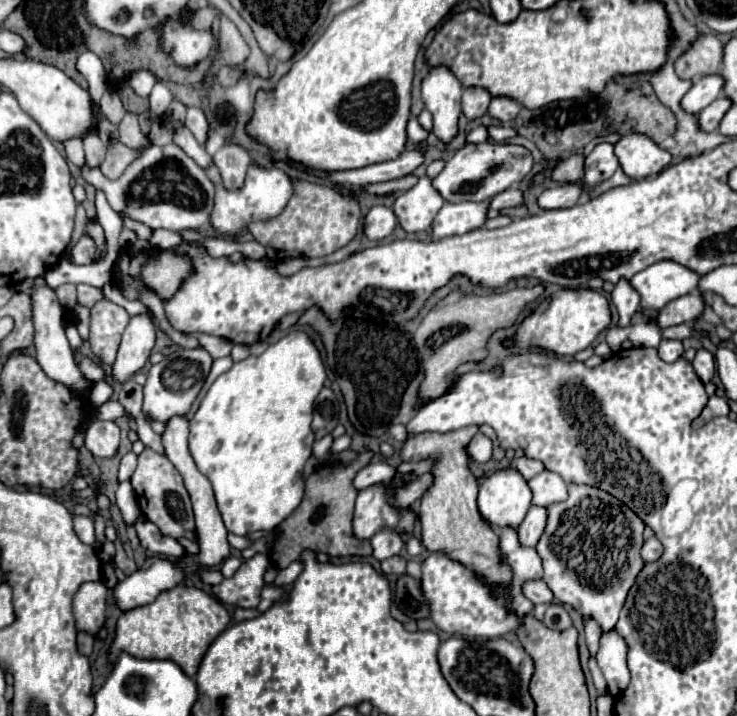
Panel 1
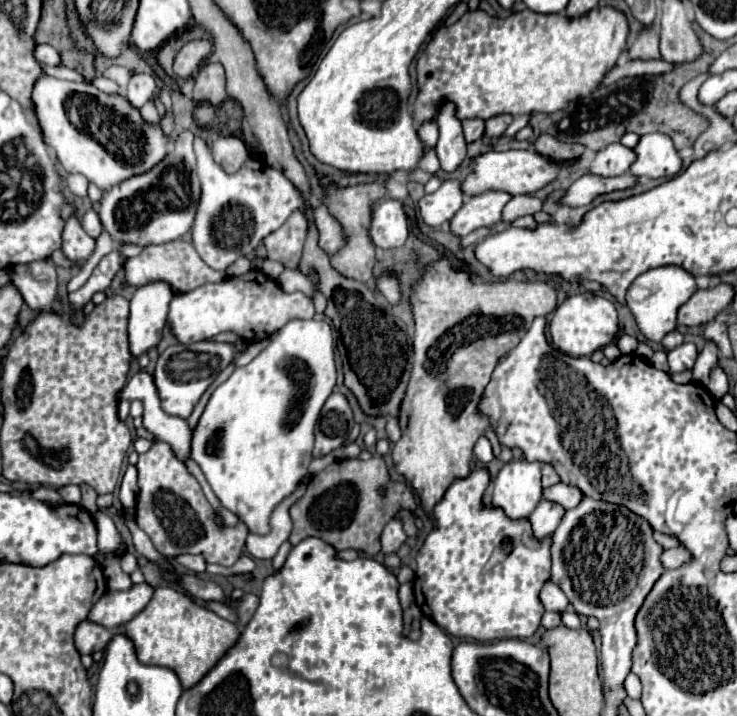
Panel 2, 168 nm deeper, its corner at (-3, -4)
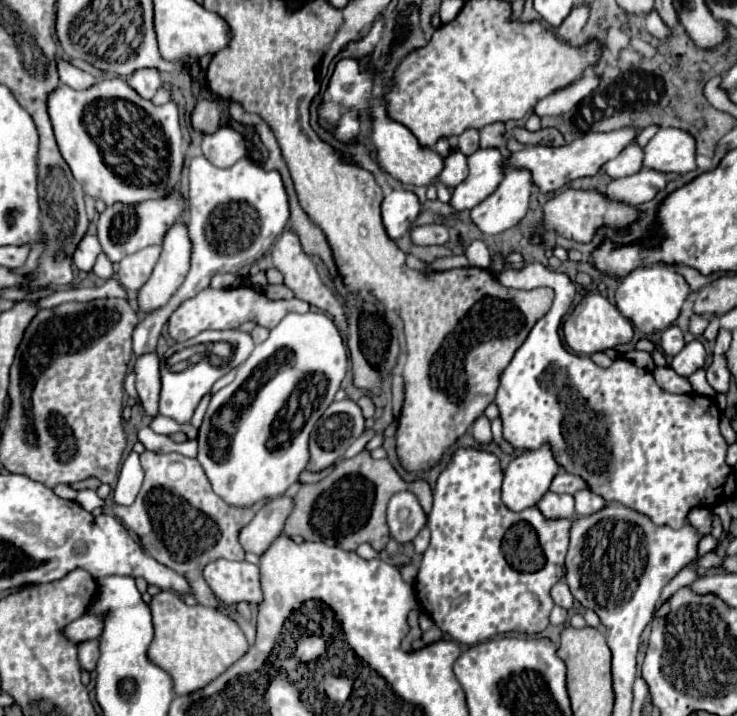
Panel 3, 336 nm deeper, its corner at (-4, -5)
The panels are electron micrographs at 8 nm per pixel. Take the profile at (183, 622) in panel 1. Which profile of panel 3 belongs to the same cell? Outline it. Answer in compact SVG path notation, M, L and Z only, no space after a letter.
M161 591L153 595L149 609L153 615L155 637L149 645L147 657L173 677L177 695L189 695L203 689L247 653L249 645L239 625L213 607L189 607L177 593Z

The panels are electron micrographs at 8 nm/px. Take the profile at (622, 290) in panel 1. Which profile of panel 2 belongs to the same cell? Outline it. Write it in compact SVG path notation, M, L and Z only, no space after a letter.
M622 334L620 340L618 340L618 348L620 348L622 354L632 354L636 350L636 346L638 346L638 340L630 338L628 334Z

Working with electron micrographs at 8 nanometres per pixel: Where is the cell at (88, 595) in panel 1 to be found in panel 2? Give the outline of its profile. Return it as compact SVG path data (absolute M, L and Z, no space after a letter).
M84 620L74 634L76 648L80 654L94 654L94 652L104 650L106 644L110 642L110 638L112 638L110 630L106 630L104 626L98 626L90 620Z

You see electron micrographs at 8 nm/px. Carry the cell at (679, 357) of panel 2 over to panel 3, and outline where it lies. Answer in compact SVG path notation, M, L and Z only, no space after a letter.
M691 341L687 343L671 361L671 367L677 375L689 377L693 375L697 369L701 369L705 365L705 347L701 345L701 341Z

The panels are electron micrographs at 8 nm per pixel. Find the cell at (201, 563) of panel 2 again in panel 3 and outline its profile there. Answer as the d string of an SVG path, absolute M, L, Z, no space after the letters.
M211 561L203 569L203 577L217 599L223 605L231 607L239 601L261 603L261 585L259 585L259 567L247 561Z

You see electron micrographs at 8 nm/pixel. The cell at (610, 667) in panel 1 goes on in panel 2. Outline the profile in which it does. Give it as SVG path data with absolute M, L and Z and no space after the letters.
M630 674L630 676L626 678L626 692L628 692L628 696L630 696L630 698L640 698L640 688L642 688L640 678L638 678L636 674Z

